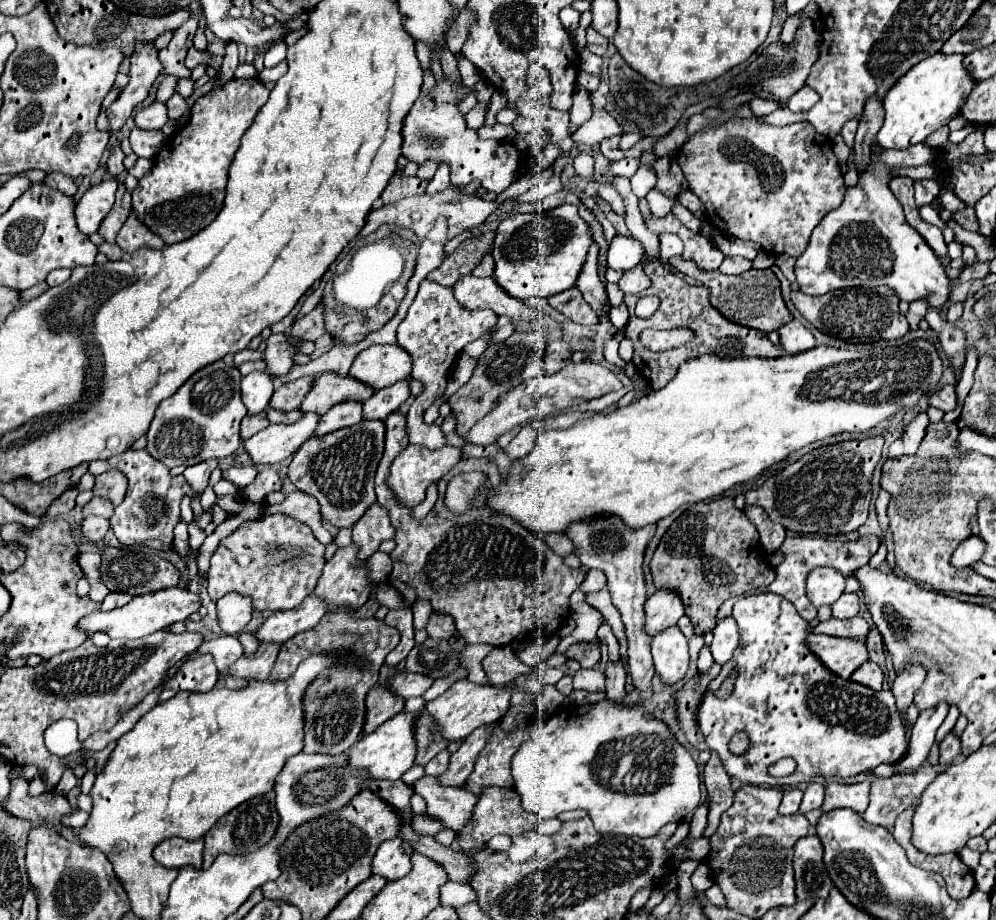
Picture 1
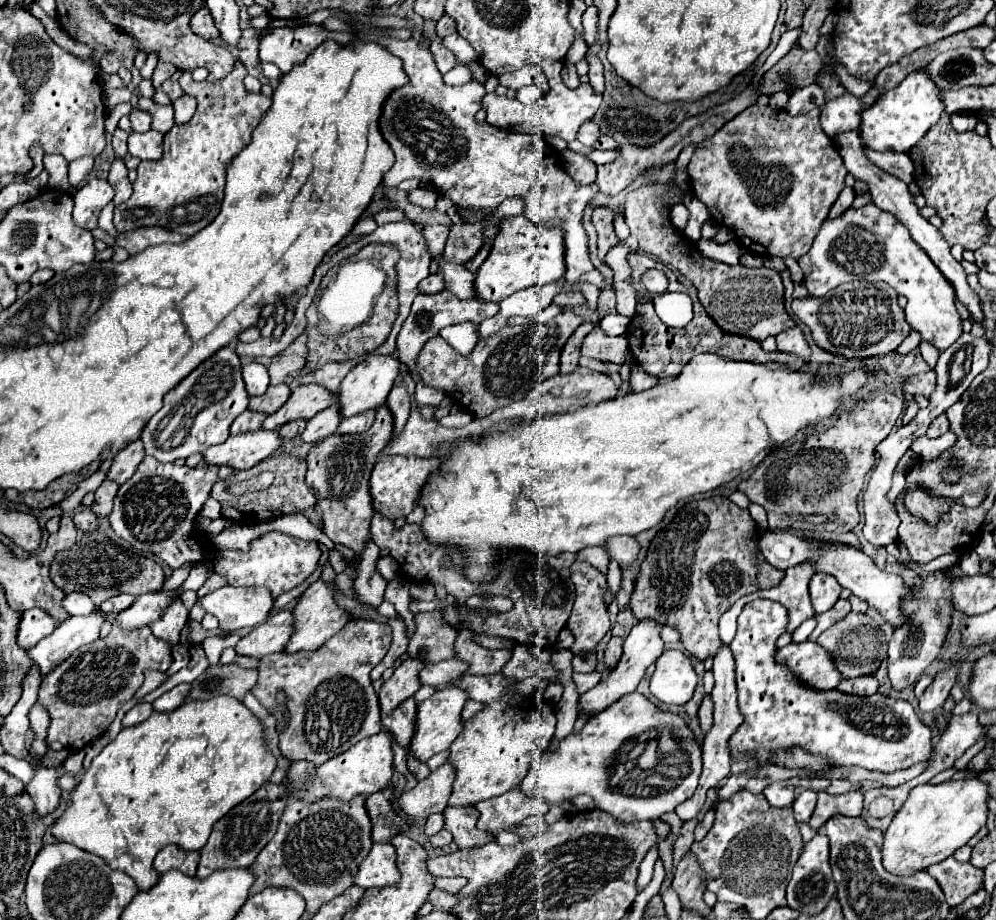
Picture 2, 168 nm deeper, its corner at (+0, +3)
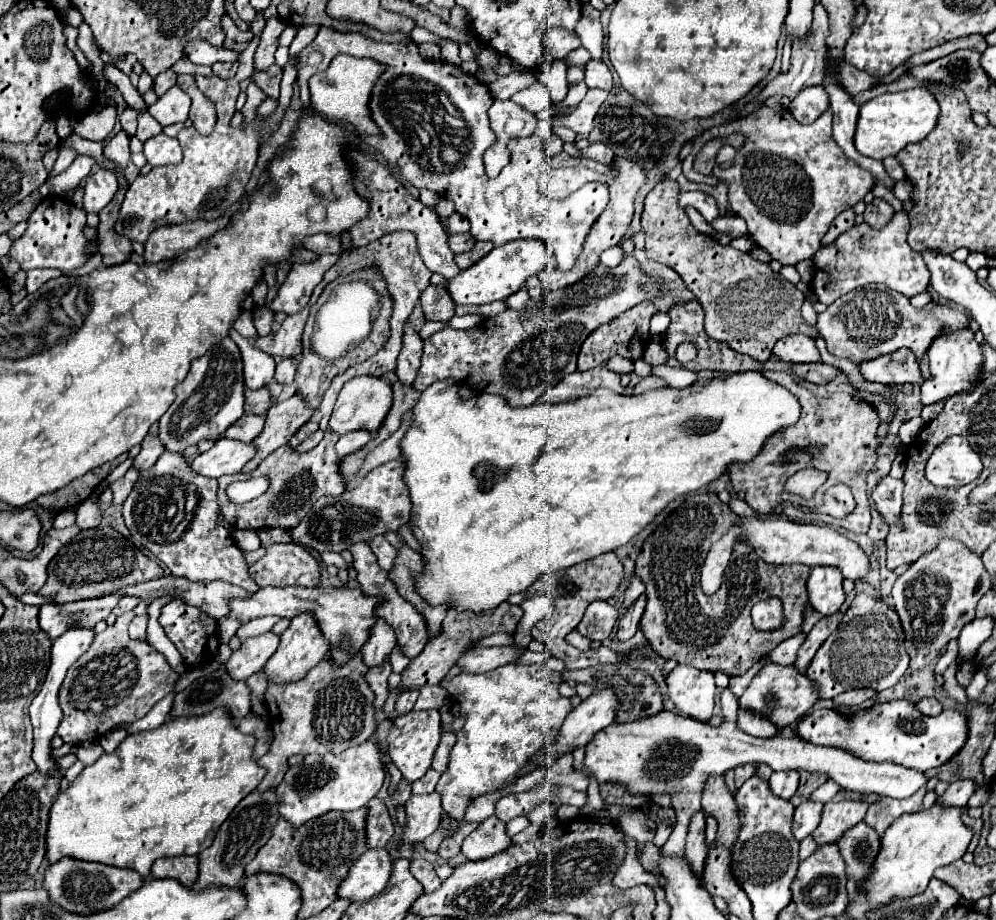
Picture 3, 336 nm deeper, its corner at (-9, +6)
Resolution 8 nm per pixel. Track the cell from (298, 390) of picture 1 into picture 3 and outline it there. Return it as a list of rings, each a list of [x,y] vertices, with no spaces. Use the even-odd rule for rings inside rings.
[[[246,389],[246,411],[244,413],[254,413],[254,415],[262,415],[270,409],[270,393],[268,389]]]

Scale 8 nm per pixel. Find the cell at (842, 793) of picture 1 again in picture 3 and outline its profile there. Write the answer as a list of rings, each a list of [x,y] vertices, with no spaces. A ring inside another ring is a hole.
[[[852,799],[828,801],[822,811],[822,821],[812,833],[814,841],[818,845],[836,843],[848,831],[848,827],[854,827],[864,819],[866,809],[868,809],[866,803],[852,801]]]

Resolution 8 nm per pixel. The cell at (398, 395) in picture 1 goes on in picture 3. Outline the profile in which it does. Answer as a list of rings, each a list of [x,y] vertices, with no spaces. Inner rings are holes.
[[[352,431],[352,433],[346,433],[336,443],[336,455],[340,459],[344,459],[344,455],[350,455],[350,453],[362,449],[370,439],[372,437],[370,437],[368,431]]]

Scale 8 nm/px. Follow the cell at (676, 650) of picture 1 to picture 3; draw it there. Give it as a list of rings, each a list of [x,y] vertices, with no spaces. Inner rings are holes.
[[[678,665],[666,677],[668,693],[676,709],[690,719],[708,723],[714,711],[714,675],[710,671],[700,671],[690,665]]]

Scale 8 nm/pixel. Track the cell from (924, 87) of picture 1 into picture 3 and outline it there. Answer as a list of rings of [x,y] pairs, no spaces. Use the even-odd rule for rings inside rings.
[[[926,87],[878,95],[860,107],[856,133],[854,133],[854,147],[858,149],[860,155],[882,161],[884,157],[896,155],[906,145],[922,141],[934,129],[934,123],[938,121],[938,113],[940,107],[934,95]]]

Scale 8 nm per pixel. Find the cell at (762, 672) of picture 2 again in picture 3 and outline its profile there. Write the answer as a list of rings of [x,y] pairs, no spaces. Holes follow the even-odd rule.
[[[888,701],[858,711],[854,717],[840,715],[832,709],[820,709],[798,723],[798,735],[804,741],[840,747],[866,761],[890,761],[908,769],[928,771],[950,761],[968,739],[968,717],[956,709],[944,709],[942,715],[926,717],[910,701]]]

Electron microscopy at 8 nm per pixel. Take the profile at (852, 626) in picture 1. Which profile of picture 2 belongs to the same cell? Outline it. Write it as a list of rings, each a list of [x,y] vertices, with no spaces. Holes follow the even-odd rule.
[[[851,612],[841,622],[833,624],[825,634],[817,638],[817,642],[829,650],[829,654],[835,660],[835,666],[843,674],[843,678],[855,678],[863,674],[875,674],[881,660],[887,658],[887,640],[875,620],[871,620],[867,614],[855,614]]]

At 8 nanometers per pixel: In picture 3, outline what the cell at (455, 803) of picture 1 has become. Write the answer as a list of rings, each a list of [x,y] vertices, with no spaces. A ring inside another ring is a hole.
[[[490,817],[484,823],[480,823],[478,829],[472,831],[464,839],[460,853],[470,861],[478,861],[478,859],[494,857],[502,849],[506,851],[506,847],[510,847],[510,843],[512,843],[512,839],[506,835],[504,823],[498,821],[496,817]]]

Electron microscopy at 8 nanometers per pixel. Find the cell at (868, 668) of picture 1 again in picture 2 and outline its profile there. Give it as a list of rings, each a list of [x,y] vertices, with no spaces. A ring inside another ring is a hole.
[[[865,676],[865,678],[843,678],[837,686],[837,690],[847,692],[847,694],[859,694],[859,696],[871,696],[879,688],[879,680],[875,676]]]

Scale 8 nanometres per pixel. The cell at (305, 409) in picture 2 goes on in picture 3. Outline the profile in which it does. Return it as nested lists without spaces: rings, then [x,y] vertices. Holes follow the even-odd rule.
[[[292,395],[282,403],[274,403],[266,413],[266,425],[262,433],[252,441],[252,445],[256,447],[256,455],[242,469],[242,473],[252,473],[266,455],[286,445],[290,437],[312,417],[312,413],[314,411],[298,395]]]

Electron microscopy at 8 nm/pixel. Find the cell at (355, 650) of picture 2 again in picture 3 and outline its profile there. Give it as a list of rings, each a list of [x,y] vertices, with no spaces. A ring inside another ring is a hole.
[[[358,653],[354,661],[348,661],[340,669],[334,669],[330,665],[330,659],[324,659],[322,663],[318,663],[318,667],[310,671],[310,675],[306,675],[306,679],[300,679],[298,683],[268,685],[266,707],[270,715],[270,727],[274,731],[274,741],[270,745],[270,751],[262,759],[258,759],[258,765],[266,769],[266,775],[256,791],[268,791],[278,787],[288,769],[288,757],[296,753],[340,755],[348,747],[360,745],[368,741],[370,735],[374,735],[374,693],[364,681],[366,671],[368,669],[362,661],[362,655]]]

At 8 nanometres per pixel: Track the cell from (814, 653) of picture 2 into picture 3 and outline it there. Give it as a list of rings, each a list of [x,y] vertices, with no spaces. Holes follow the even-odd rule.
[[[764,665],[756,673],[756,677],[750,681],[750,685],[746,687],[746,691],[738,697],[738,707],[746,707],[748,711],[756,711],[764,719],[770,719],[778,729],[784,729],[790,723],[794,723],[798,717],[802,717],[816,703],[818,695],[814,691],[816,691],[814,683],[804,673],[798,673],[794,669],[794,665],[790,665],[790,667]],[[768,697],[772,697],[776,701],[774,707],[766,705]]]

